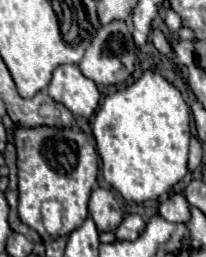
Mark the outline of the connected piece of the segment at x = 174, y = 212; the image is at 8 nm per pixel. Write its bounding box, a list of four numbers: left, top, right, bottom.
[160,194,190,224]

